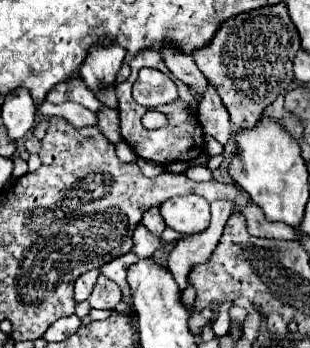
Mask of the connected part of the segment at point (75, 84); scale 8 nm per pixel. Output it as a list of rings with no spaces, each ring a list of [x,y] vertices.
[[[76,71],[76,75],[70,79],[70,81],[64,81],[60,85],[56,85],[46,101],[50,103],[64,103],[64,101],[74,101],[74,103],[80,103],[84,105],[86,109],[90,109],[92,113],[98,113],[100,111],[100,101],[94,97],[92,91],[88,91],[88,87],[84,87],[84,81],[80,77],[80,73]]]

